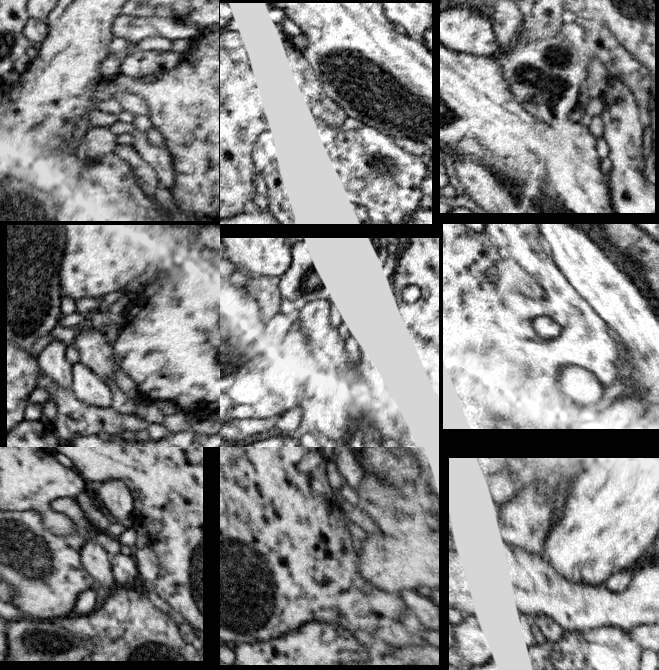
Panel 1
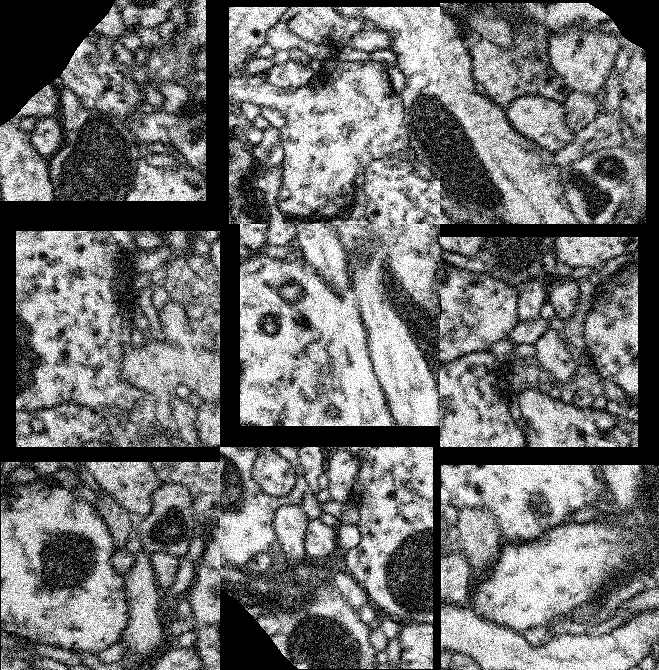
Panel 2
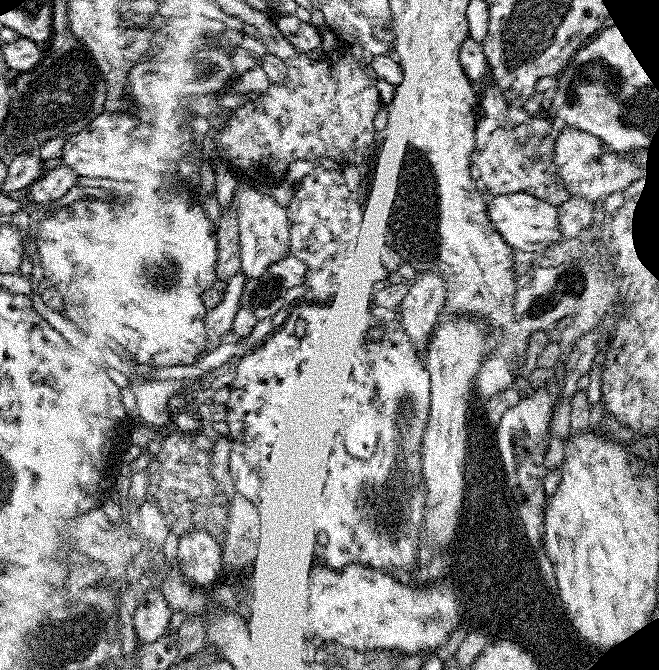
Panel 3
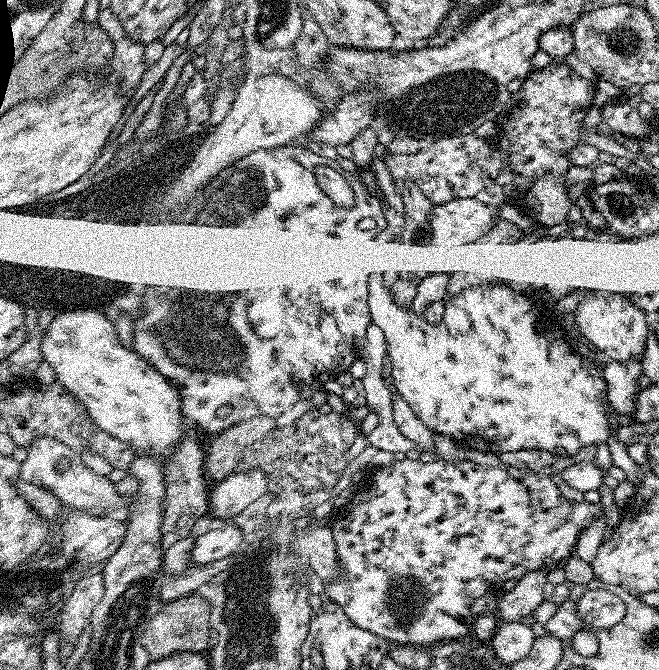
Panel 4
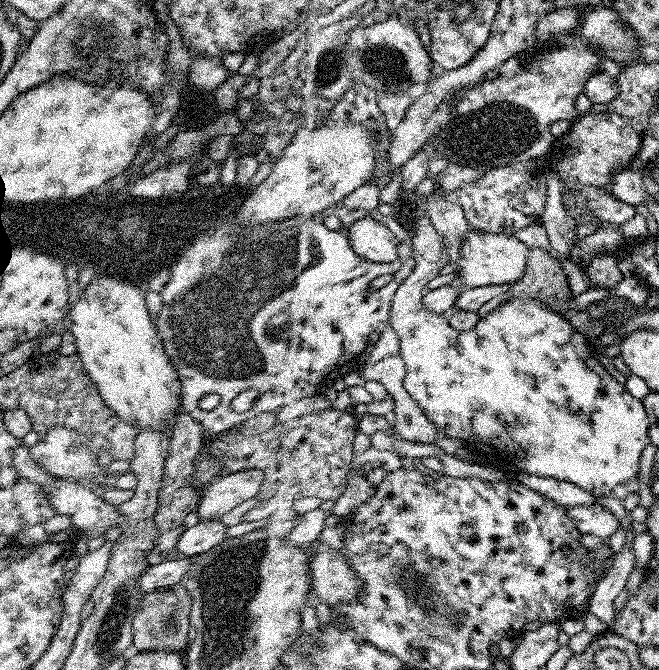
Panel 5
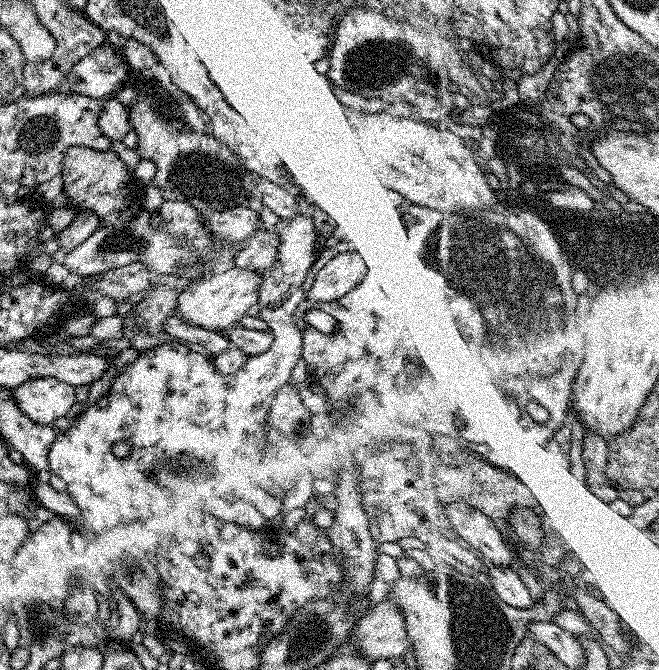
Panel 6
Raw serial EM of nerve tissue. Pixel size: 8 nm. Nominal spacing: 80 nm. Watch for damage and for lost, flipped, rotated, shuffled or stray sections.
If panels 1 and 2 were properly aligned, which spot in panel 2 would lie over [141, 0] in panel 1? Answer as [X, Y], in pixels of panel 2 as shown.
[300, 12]

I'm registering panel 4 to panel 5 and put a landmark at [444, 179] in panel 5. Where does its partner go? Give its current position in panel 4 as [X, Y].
[400, 147]

